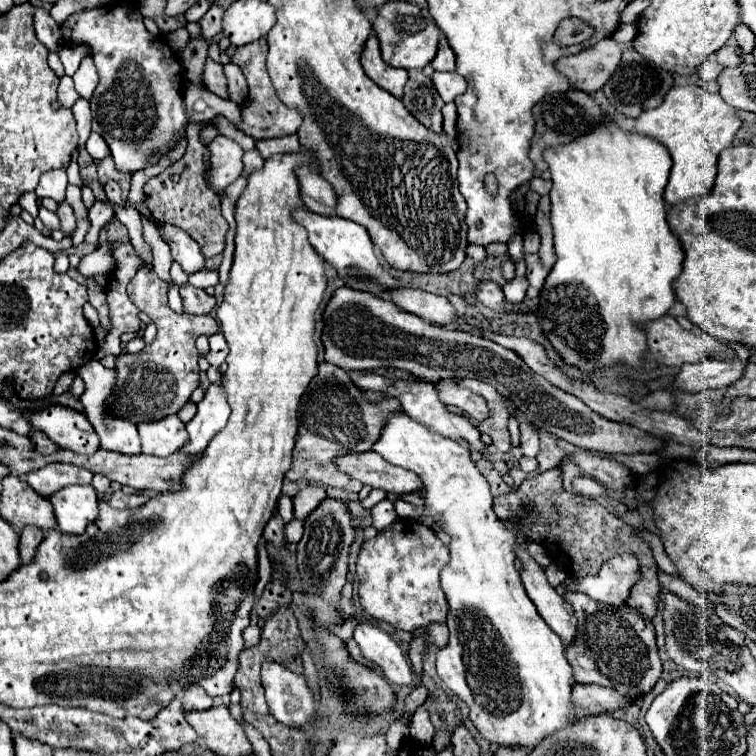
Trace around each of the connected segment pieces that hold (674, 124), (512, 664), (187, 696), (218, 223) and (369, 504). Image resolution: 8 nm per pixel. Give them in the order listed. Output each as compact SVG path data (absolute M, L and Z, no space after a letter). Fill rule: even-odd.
M685 85L685 87L673 87L663 103L657 109L647 109L645 113L641 113L637 117L635 123L635 133L651 137L655 141L659 141L661 145L667 147L671 159L673 159L673 167L671 167L671 175L669 175L669 183L665 187L665 201L669 203L669 207L675 207L679 203L685 203L687 199L695 199L695 197L703 197L713 189L715 183L715 175L717 175L717 157L723 149L731 147L735 133L741 127L741 119L737 119L735 109L729 107L719 93L707 93L705 89L697 87L697 85Z
M393 411L389 413L387 421L385 421L385 427L381 431L381 437L379 441L373 445L373 451L377 451L379 455L383 455L389 463L393 465L399 465L399 467L405 467L405 469L411 469L415 471L423 483L425 483L425 491L427 491L427 497L425 497L425 505L429 509L427 517L423 519L425 525L433 525L433 523L439 523L445 533L451 535L451 561L447 563L447 567L443 569L441 573L441 587L447 595L447 601L449 601L449 615L447 615L447 627L449 627L449 643L447 647L443 647L439 653L437 653L437 673L439 677L443 679L443 683L461 699L467 703L467 707L471 709L471 721L473 725L477 727L477 731L483 735L483 739L487 739L489 743L493 745L499 745L499 747L523 747L527 751L533 751L547 735L553 735L573 723L577 723L577 717L575 717L575 705L571 701L571 691L573 691L573 667L569 665L567 657L565 657L565 647L561 643L561 639L549 629L549 625L541 619L541 615L537 613L533 601L527 597L525 589L523 589L523 583L521 583L521 577L519 577L519 571L515 569L513 561L515 561L515 553L513 553L513 543L515 543L515 537L503 529L503 523L499 521L499 517L493 513L493 497L489 493L489 483L487 479L479 473L479 469L475 467L475 463L471 461L469 457L469 451L459 445L457 441L449 439L449 437L441 437L439 433L433 433L429 427L425 427L423 423L415 421L413 417L409 417L405 411Z
M191 685L185 693L183 693L183 711L203 711L213 707L213 699L199 687L199 685Z
M201 123L187 125L185 155L173 165L169 165L161 175L149 179L143 189L145 189L145 203L155 219L183 229L201 245L201 251L205 257L215 257L223 253L225 249L225 235L227 235L229 223L221 215L221 199L205 183L205 163L203 163L205 145L201 143L201 137L199 137L201 129L203 129ZM173 175L179 175L177 183L171 179Z
M373 489L371 493L361 501L366 510L371 510L378 502L386 498L386 492L382 489Z

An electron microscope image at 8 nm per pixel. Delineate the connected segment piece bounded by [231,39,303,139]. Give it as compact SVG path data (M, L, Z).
M267 39L249 43L241 49L237 49L235 55L231 57L231 63L241 67L243 75L247 79L247 85L249 85L249 95L247 95L247 101L243 103L243 121L241 121L239 129L245 131L247 135L251 135L253 139L277 139L277 137L285 137L285 135L295 135L303 121L303 113L297 109L291 109L279 101L279 97L275 95L265 59L267 59Z

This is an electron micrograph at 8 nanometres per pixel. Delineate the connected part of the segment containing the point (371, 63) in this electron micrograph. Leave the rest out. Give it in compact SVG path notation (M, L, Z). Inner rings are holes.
M371 35L365 43L361 63L363 63L363 69L365 69L367 77L371 77L379 87L383 87L385 91L389 91L391 95L395 95L399 99L403 97L407 71L391 67L383 61L381 51L379 51L379 41L375 39L375 35Z

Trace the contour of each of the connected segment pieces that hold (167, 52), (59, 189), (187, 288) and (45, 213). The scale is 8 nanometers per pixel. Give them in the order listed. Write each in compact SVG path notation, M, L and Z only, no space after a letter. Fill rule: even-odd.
M123 1L123 3L111 3L97 9L77 11L69 19L65 19L65 23L61 25L61 33L63 33L63 41L87 43L87 47L91 49L91 57L99 71L99 85L91 97L93 131L97 131L109 145L117 171L133 173L133 171L151 167L149 153L155 149L165 153L161 157L167 157L169 151L175 149L181 141L177 139L179 129L187 125L187 109L181 95L183 69L177 55L167 45L167 41L161 41L159 37L151 35L145 29L143 17L137 5Z
M64 169L51 170L42 174L35 193L40 199L49 197L61 203L65 199L68 184Z
M189 283L181 285L179 293L183 297L183 307L185 307L187 313L203 315L203 313L209 313L215 307L215 297L209 297L203 289L197 289Z
M43 205L39 207L39 219L45 223L45 227L47 227L49 231L57 231L57 229L61 229L61 221L59 221L57 213L45 209Z

